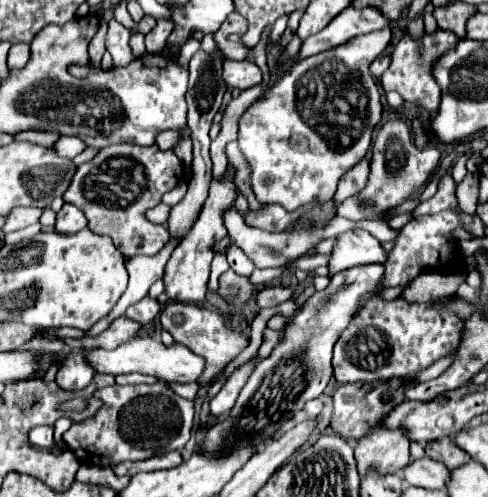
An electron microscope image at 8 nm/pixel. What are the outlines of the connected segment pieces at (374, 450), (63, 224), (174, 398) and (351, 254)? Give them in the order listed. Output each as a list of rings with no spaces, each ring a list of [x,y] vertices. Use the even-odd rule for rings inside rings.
[[[376,428],[370,430],[356,446],[356,464],[360,480],[368,470],[376,470],[380,476],[402,470],[410,462],[410,440],[404,438],[404,430]]]
[[[64,202],[62,210],[58,212],[58,220],[56,220],[56,232],[66,232],[66,234],[72,234],[72,232],[78,232],[86,228],[86,216],[80,208],[76,208],[74,204],[68,204]]]
[[[164,382],[152,386],[108,386],[94,392],[104,400],[104,406],[94,418],[72,424],[64,432],[64,442],[74,456],[84,464],[116,466],[126,460],[146,460],[172,450],[182,450],[190,438],[194,404],[174,394]]]
[[[354,230],[338,236],[338,242],[332,250],[330,272],[342,272],[360,264],[384,264],[388,252],[382,248],[380,240],[376,240],[370,232]]]

